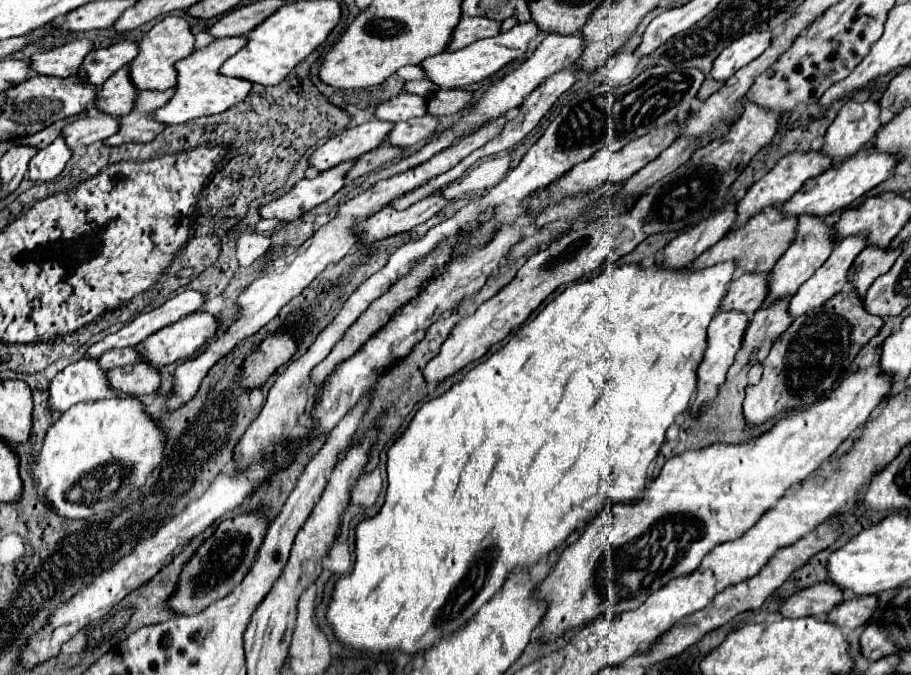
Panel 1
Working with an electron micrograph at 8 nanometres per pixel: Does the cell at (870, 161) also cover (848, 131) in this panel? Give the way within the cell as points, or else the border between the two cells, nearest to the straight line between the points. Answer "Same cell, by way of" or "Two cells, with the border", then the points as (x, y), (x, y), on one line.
Two cells, with the border (831, 166), (836, 167), (840, 165), (840, 162), (853, 157), (855, 153), (858, 153), (870, 144)

